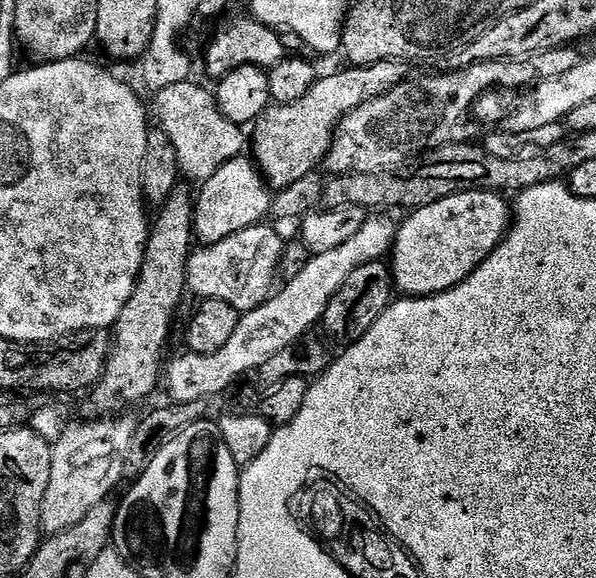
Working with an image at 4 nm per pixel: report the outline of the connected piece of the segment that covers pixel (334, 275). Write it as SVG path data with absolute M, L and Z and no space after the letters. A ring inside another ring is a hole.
M373 214L366 219L350 247L337 246L334 250L316 253L279 294L274 293L260 306L246 311L240 317L231 340L221 350L213 354L190 351L187 356L179 357L173 365L170 363L167 368L168 399L175 404L200 405L201 400L208 396L228 393L242 376L256 373L263 362L267 362L267 358L275 358L275 354L284 348L294 347L304 337L302 335L324 317L326 307L341 291L347 278L359 268L363 259L380 259L390 255L397 228L391 221L380 220L377 216L380 215Z

